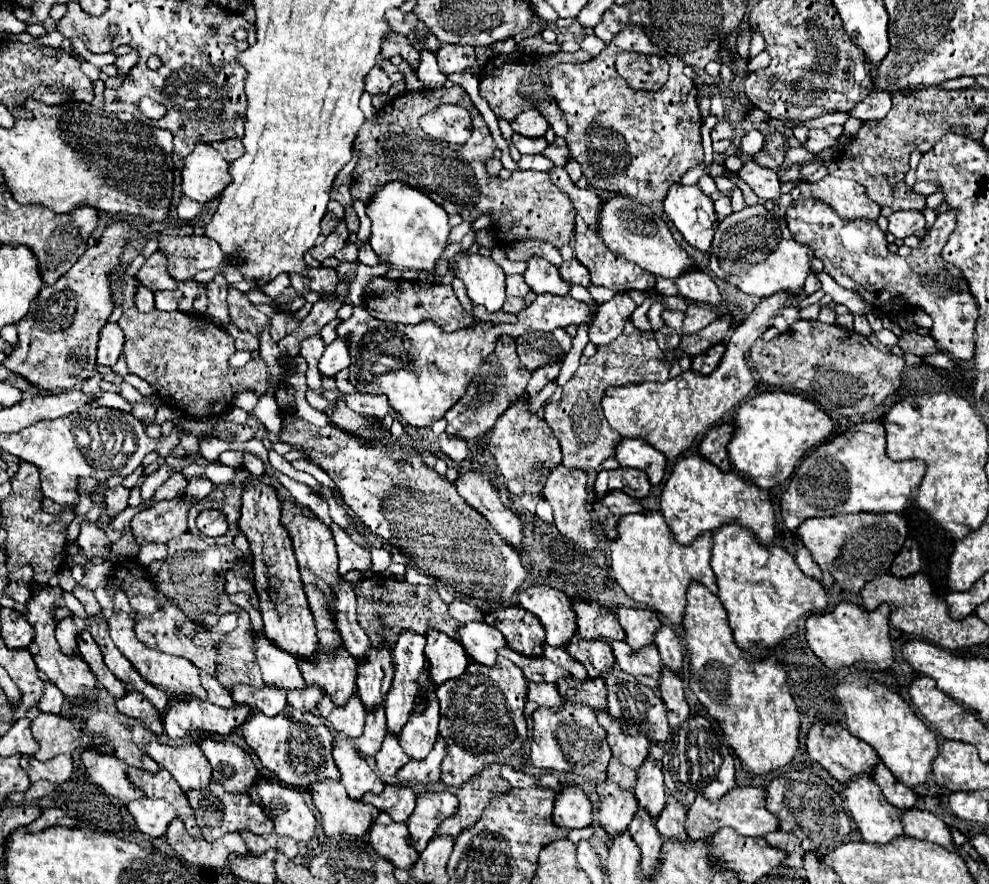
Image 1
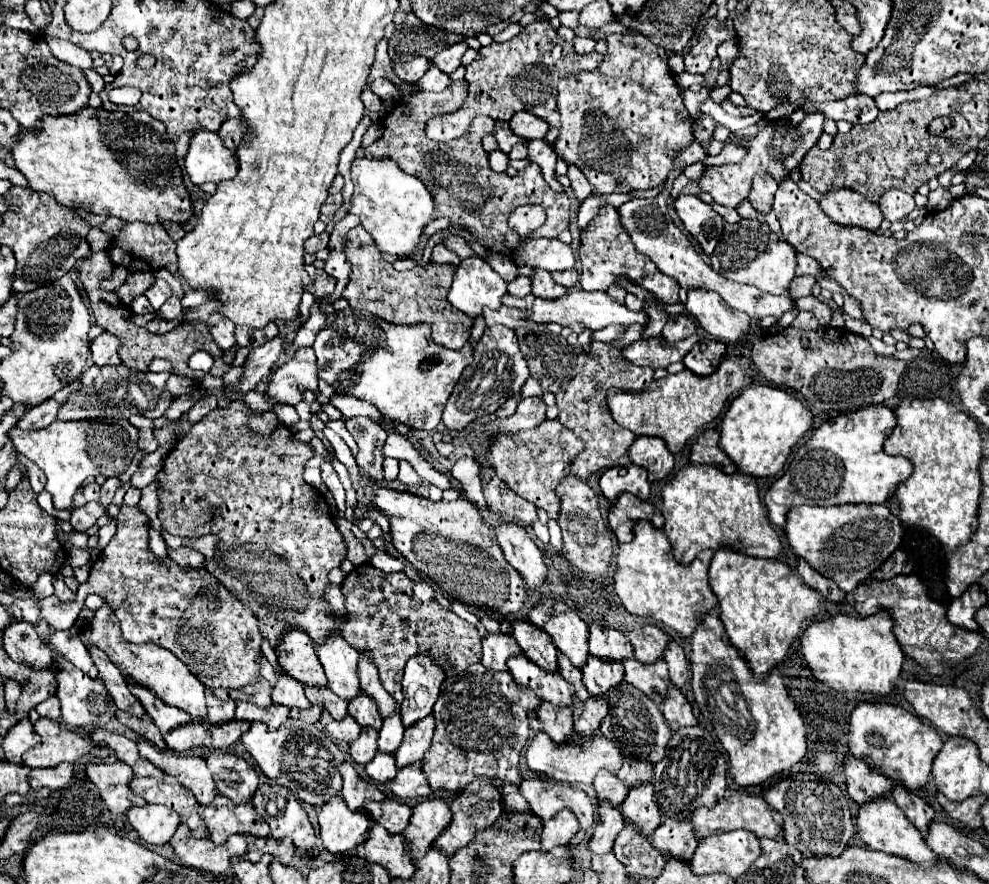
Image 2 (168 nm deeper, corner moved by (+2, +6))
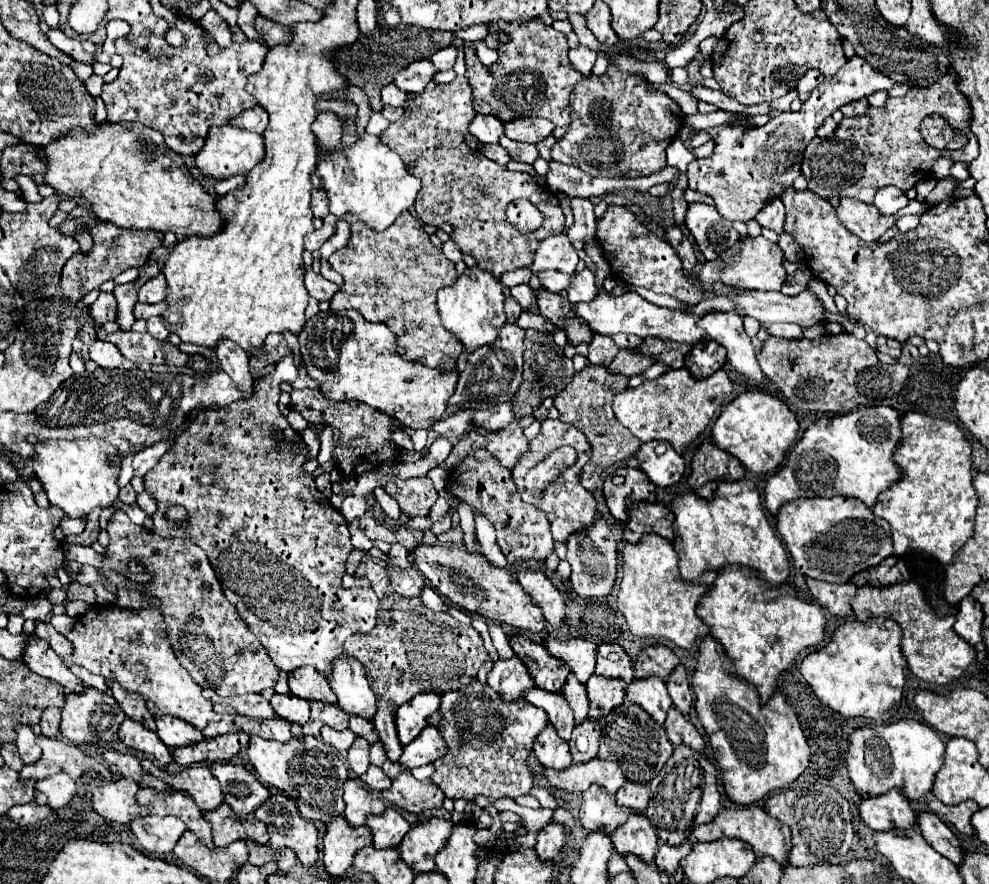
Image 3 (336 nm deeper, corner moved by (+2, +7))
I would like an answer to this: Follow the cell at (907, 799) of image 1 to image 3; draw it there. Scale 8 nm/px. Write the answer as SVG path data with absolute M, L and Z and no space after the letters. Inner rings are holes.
M925 811L917 813L917 829L921 831L921 835L925 837L925 841L935 851L939 851L943 857L947 857L955 865L961 863L963 853L961 853L957 837L953 839L951 829L935 813L925 813Z

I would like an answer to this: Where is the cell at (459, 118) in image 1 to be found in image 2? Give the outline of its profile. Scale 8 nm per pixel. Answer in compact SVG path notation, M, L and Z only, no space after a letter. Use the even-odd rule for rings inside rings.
M535 20L523 26L521 32L511 40L503 44L491 44L479 48L477 58L467 66L465 72L465 80L469 82L467 100L457 112L431 118L427 124L427 136L435 142L449 142L453 138L459 138L469 128L469 122L479 114L507 122L513 116L513 112L519 110L531 112L547 120L549 126L561 128L561 120L557 112L557 82L563 76L571 76L581 70L595 70L601 60L603 56L597 52L589 56L575 54L573 42L561 40L557 30L547 20Z

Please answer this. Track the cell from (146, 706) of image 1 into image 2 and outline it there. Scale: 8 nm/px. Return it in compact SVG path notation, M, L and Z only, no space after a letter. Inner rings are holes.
M117 712L117 720L119 720L123 726L131 728L133 732L137 732L137 734L139 734L141 738L145 738L147 742L155 744L159 750L167 750L161 732L157 730L157 726L153 726L153 720L151 720L147 714L145 714L145 718L133 718L133 716L129 716L129 714Z

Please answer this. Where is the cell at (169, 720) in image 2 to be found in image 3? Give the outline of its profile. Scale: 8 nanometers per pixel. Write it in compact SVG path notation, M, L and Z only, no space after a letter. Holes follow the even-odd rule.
M155 717L155 723L157 723L157 735L159 739L169 747L179 747L179 745L191 745L191 743L197 743L203 739L203 733L189 725L187 721L181 721L179 717Z

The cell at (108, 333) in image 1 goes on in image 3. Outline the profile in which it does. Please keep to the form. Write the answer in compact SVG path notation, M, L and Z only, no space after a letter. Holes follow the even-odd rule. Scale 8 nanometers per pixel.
M97 339L97 341L89 347L89 357L91 357L99 367L103 367L103 369L117 369L117 367L133 369L133 367L135 367L129 359L121 357L119 349L117 349L113 343L101 341L101 339Z

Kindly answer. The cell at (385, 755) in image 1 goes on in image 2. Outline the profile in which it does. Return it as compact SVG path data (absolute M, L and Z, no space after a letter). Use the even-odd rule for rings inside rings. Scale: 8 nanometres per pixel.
M377 754L367 766L365 766L365 772L369 778L373 778L375 782L389 782L395 778L397 774L397 766L395 766L395 756L393 754Z

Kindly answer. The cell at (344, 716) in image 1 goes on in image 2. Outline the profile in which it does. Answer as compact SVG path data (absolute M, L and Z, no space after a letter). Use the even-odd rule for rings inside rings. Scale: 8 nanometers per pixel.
M323 714L323 716L321 716L321 726L323 726L323 730L325 730L331 738L341 740L343 744L351 744L351 742L359 736L359 732L361 732L361 726L359 726L351 716L343 718L341 722L337 722L337 720L329 718L329 714Z

